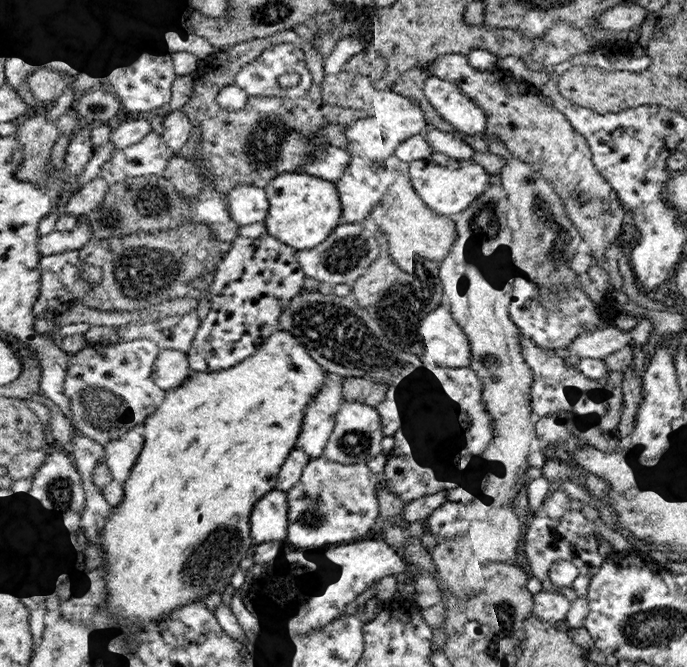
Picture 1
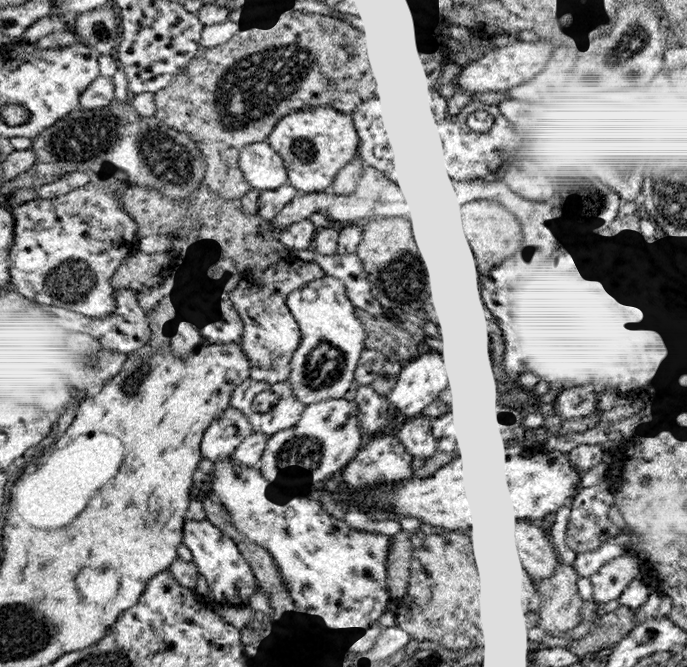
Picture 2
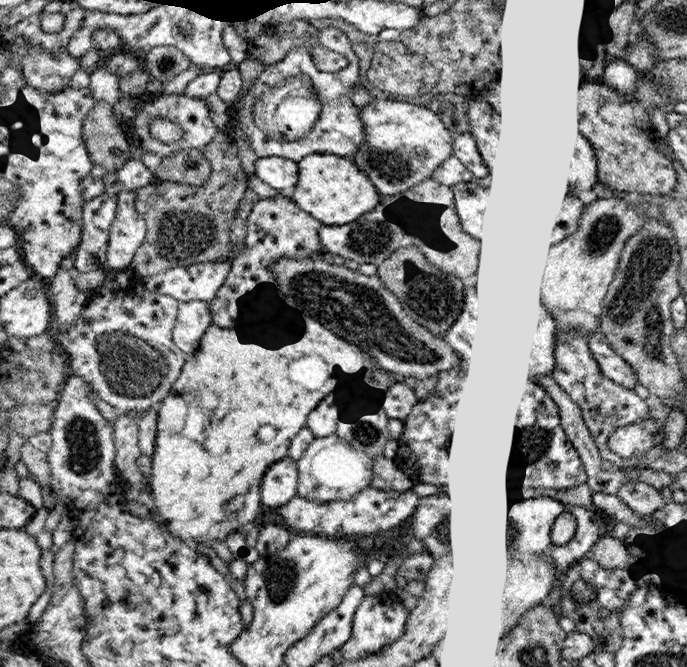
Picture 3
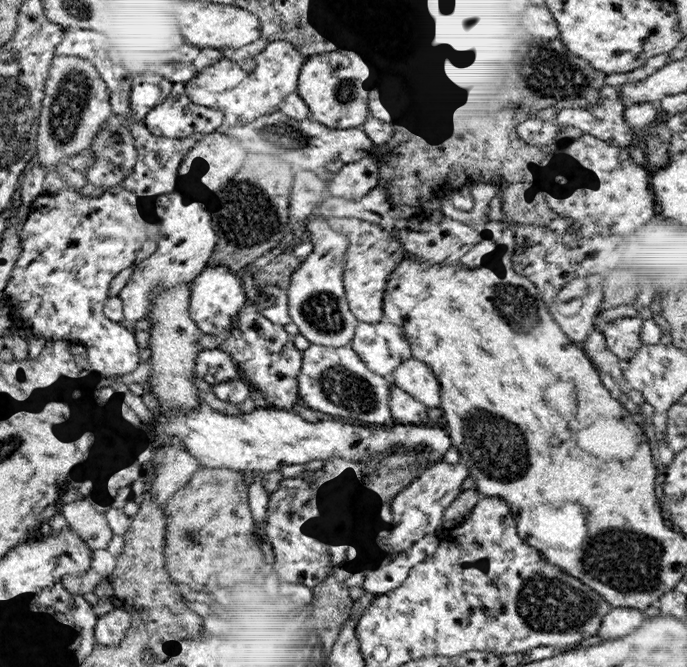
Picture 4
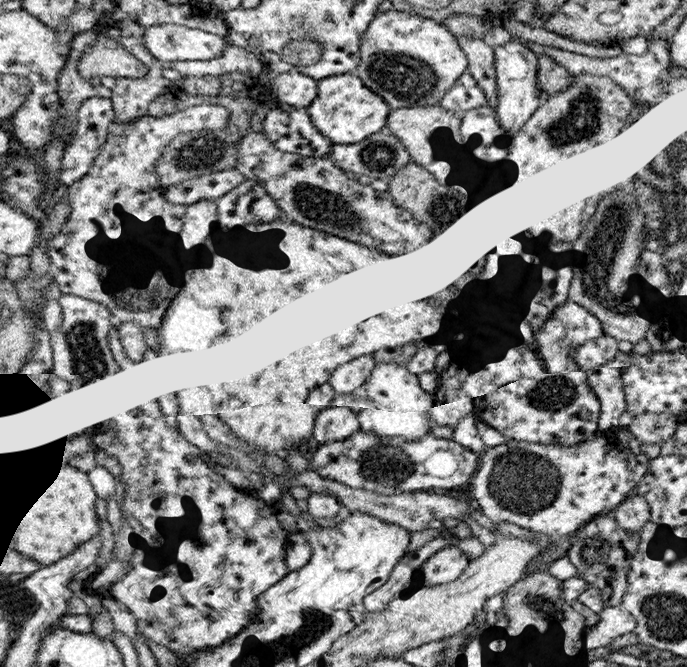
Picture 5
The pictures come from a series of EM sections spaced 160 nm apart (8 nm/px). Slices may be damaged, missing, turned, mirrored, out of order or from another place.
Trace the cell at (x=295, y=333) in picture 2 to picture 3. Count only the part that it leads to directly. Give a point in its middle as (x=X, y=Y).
(x=323, y=421)

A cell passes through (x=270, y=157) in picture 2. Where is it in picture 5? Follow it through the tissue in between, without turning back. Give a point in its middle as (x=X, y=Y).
(x=294, y=88)

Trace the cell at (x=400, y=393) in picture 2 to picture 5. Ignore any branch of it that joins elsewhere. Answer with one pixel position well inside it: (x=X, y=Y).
(x=513, y=249)

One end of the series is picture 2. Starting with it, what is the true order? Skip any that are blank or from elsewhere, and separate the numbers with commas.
2, 4, 1, 3, 5

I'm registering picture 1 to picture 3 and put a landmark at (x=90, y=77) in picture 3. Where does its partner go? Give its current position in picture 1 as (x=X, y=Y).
(x=33, y=129)

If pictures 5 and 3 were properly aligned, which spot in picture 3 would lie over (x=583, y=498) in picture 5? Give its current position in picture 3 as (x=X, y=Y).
(x=566, y=553)

